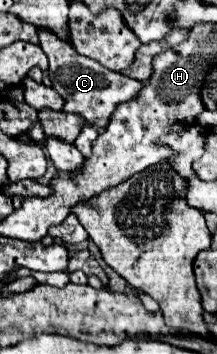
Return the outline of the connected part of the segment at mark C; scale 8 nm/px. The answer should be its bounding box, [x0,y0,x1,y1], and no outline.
[38,29,142,127]

